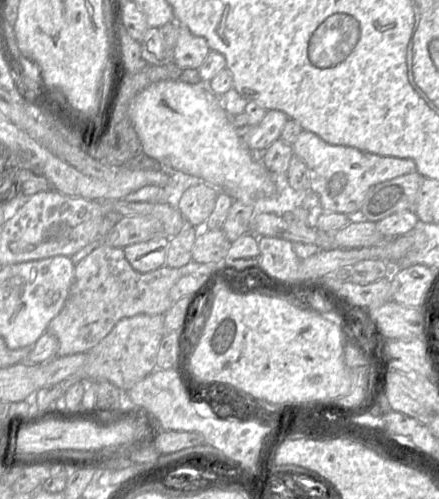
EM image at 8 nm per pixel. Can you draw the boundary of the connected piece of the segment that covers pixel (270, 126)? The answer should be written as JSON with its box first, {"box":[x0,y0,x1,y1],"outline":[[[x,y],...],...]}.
{"box":[243,110,289,151],"outline":[[[268,110],[263,120],[250,128],[243,137],[244,144],[253,151],[264,151],[280,139],[289,117],[279,110]]]}

